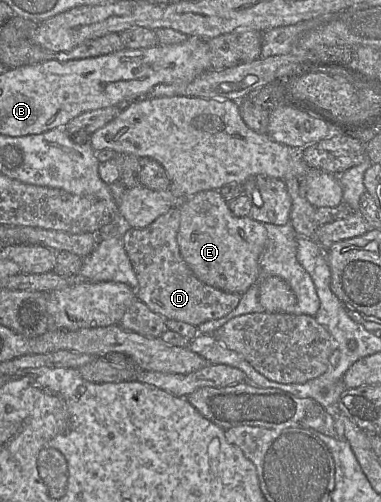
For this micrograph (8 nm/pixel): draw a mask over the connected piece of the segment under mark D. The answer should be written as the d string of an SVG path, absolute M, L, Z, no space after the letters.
M174 206L143 228L122 226L122 241L138 279L136 298L164 319L198 326L220 319L239 304L241 294L228 293L200 281L182 258L177 242L180 227L179 206Z

